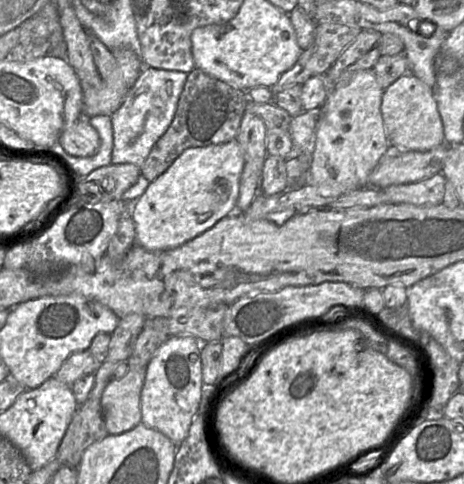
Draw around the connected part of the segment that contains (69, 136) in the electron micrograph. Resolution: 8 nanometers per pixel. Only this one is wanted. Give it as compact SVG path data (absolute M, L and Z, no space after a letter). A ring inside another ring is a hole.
M82 113L60 136L59 143L69 155L86 158L98 152L101 140L97 131L90 125L89 119Z

